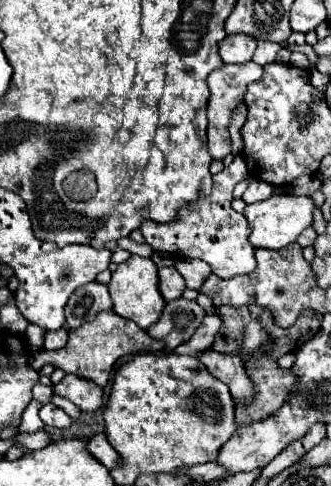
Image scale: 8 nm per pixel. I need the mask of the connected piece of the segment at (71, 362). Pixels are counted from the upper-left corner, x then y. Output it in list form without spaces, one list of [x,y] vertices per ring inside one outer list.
[[[109,309],[109,311],[99,313],[91,323],[81,325],[75,331],[69,331],[69,341],[67,341],[67,345],[63,349],[33,353],[31,367],[35,367],[39,371],[43,365],[53,365],[57,369],[63,369],[69,375],[77,375],[81,379],[93,381],[99,387],[105,387],[107,381],[109,381],[109,375],[111,375],[111,367],[115,365],[115,361],[119,357],[133,355],[133,353],[143,351],[143,349],[161,351],[163,343],[147,337],[147,333],[143,329],[139,329],[133,321],[127,321],[127,319],[119,317],[117,313],[113,313]]]

